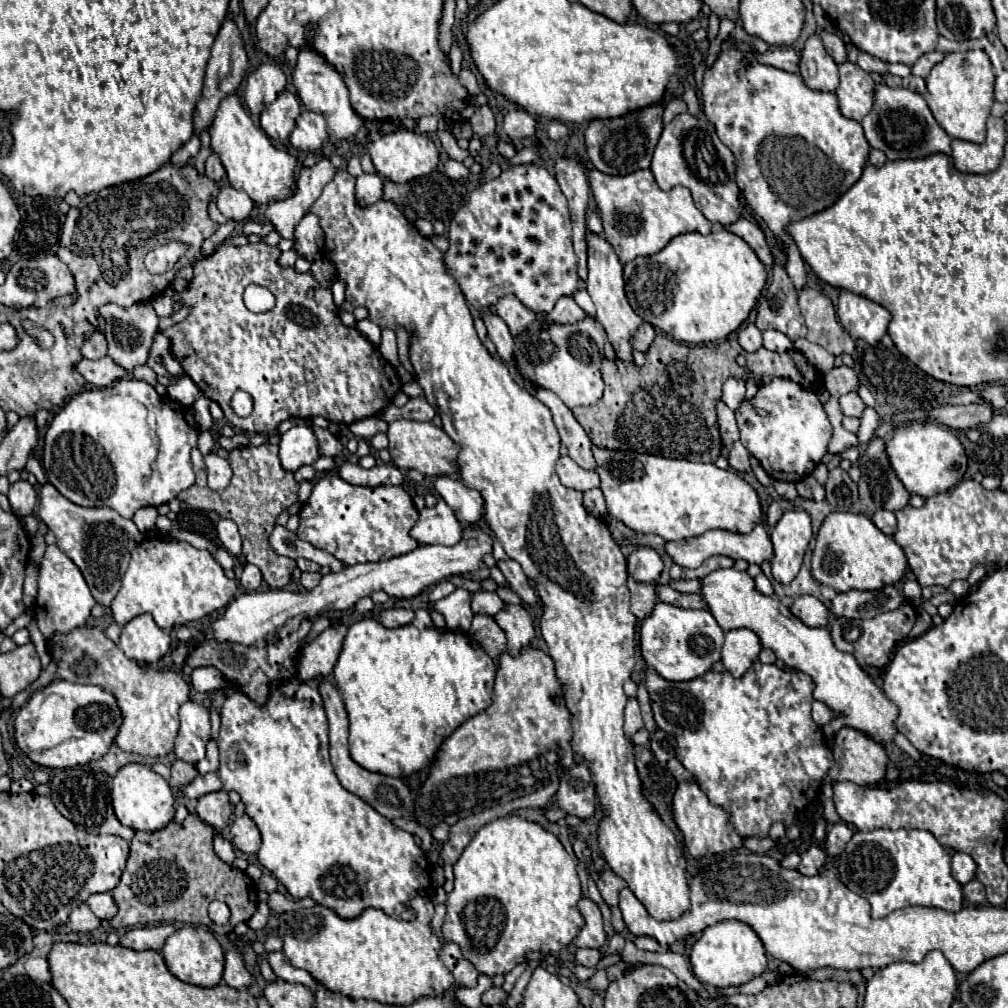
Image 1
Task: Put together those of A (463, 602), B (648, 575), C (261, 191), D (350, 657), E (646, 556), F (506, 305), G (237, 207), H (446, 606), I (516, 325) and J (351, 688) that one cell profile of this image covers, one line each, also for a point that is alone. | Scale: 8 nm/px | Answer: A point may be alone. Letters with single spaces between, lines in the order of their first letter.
A H
B E
C
D J
F I
G

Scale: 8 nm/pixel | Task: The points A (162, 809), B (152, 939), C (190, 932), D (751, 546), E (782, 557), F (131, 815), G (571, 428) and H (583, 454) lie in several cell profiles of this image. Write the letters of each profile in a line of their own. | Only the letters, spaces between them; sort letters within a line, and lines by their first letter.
A F
B
C
D
E
G H

